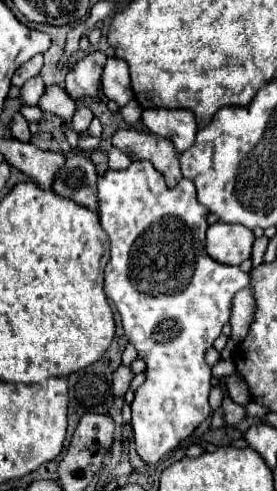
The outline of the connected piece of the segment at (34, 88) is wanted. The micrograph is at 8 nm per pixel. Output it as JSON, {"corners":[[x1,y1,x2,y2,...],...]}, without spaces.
{"corners":[[35,76,31,80,27,80,23,86,21,86,21,104,23,106,37,106,41,96,45,92,45,84,41,80,41,76]]}

